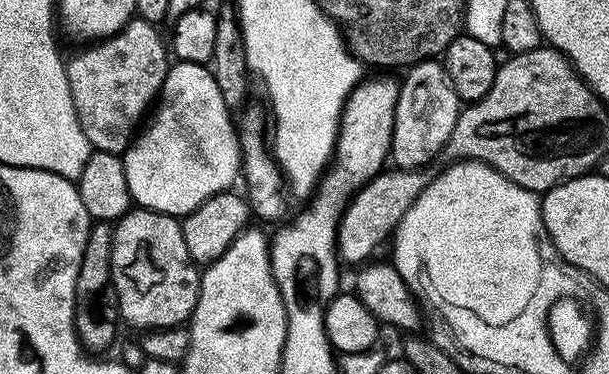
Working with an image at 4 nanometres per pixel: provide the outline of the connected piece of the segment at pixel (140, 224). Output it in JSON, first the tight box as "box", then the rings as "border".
{"box":[111,208,201,332],"border":[[[131,208],[113,226],[111,290],[117,293],[121,318],[140,332],[185,326],[199,300],[201,274],[187,252],[181,222],[158,210]]]}

